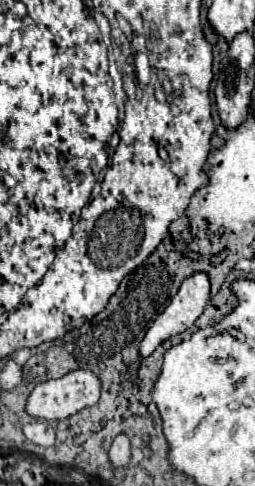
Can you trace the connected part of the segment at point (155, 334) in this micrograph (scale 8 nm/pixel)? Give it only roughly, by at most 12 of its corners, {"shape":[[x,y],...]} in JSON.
{"shape":[[208,275],[186,277],[142,339],[148,357],[192,327],[210,301]]}

